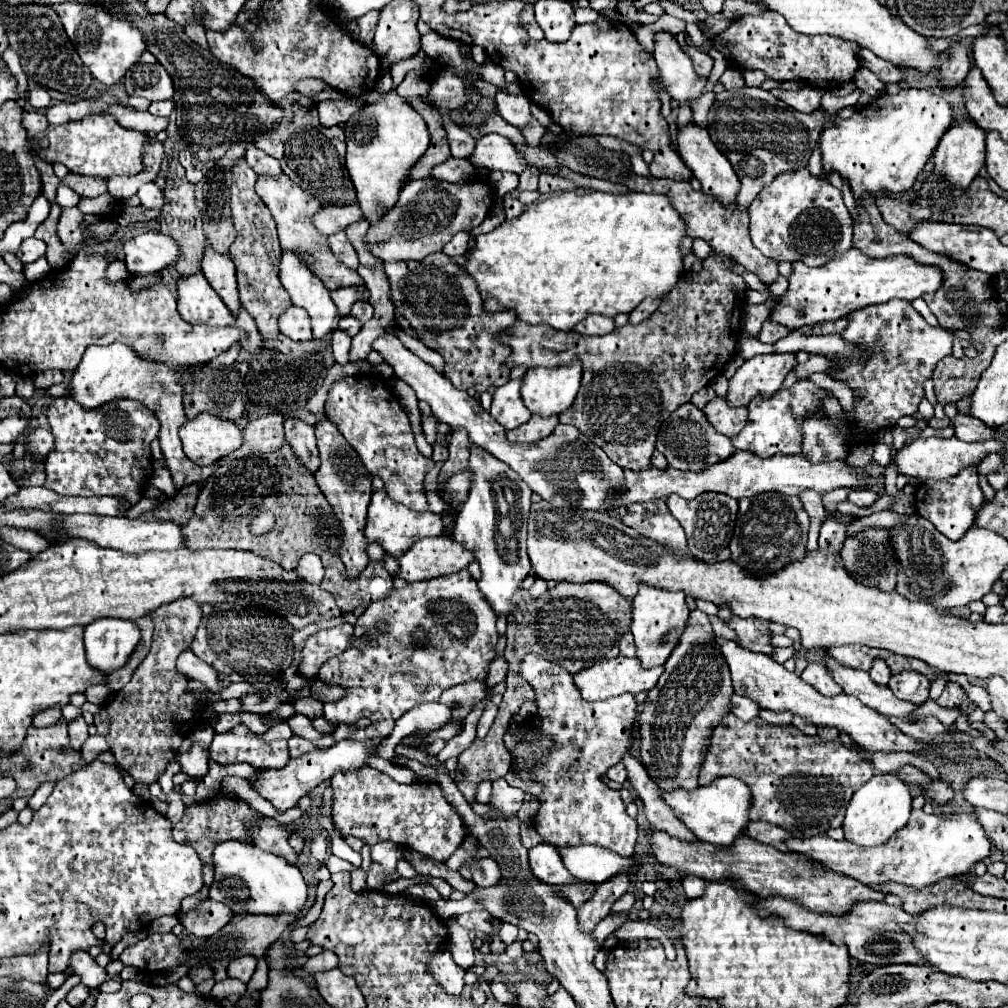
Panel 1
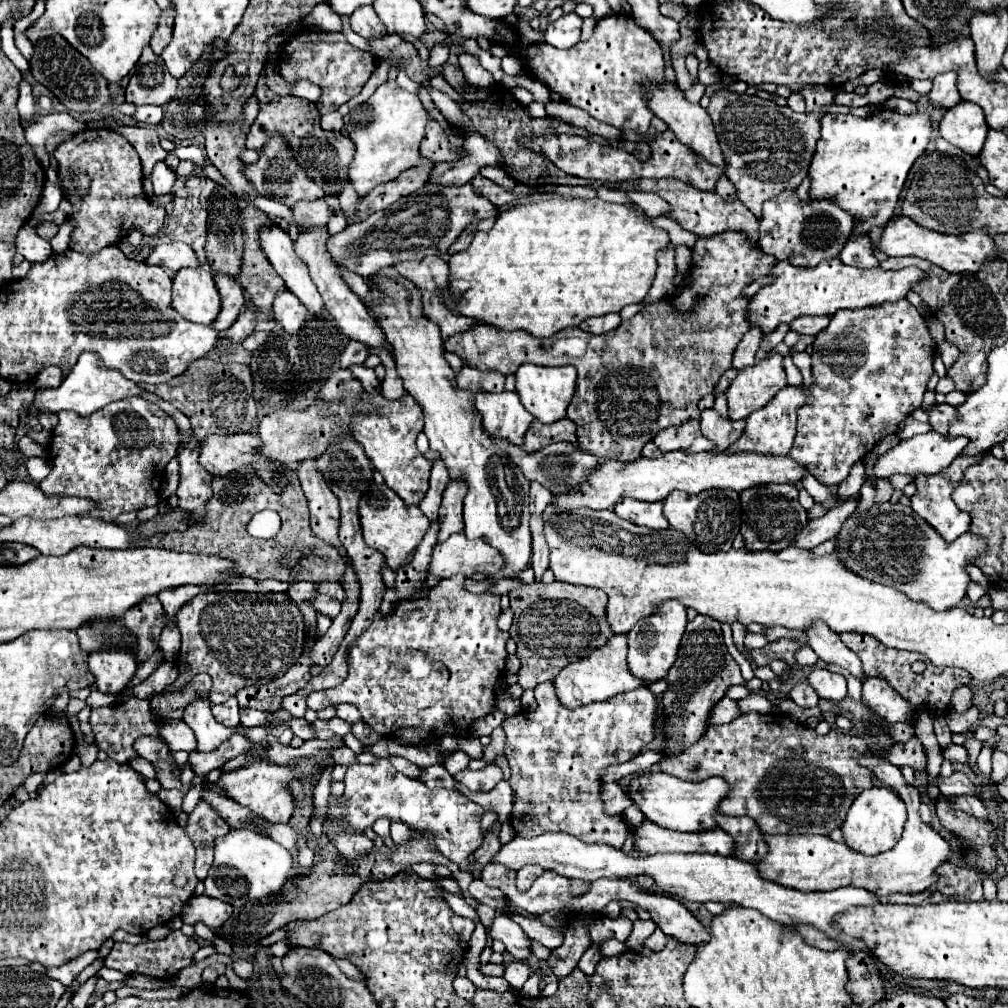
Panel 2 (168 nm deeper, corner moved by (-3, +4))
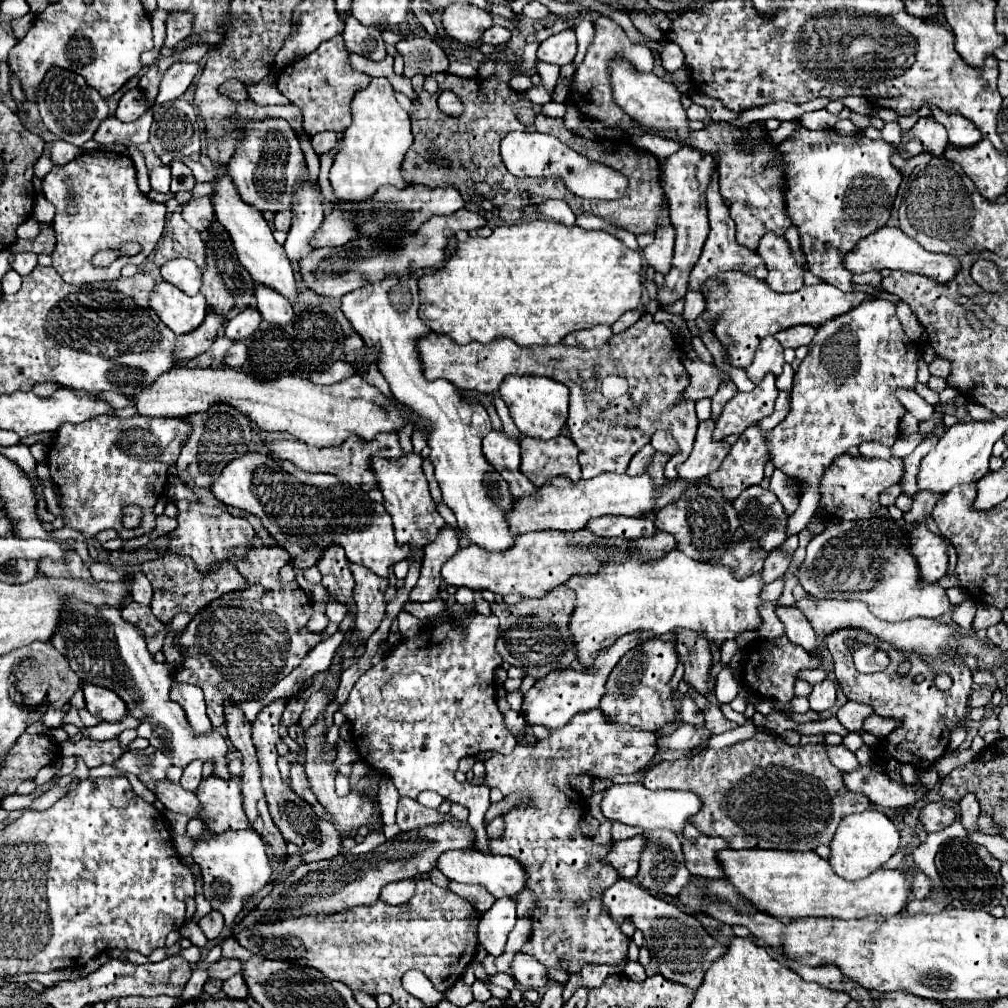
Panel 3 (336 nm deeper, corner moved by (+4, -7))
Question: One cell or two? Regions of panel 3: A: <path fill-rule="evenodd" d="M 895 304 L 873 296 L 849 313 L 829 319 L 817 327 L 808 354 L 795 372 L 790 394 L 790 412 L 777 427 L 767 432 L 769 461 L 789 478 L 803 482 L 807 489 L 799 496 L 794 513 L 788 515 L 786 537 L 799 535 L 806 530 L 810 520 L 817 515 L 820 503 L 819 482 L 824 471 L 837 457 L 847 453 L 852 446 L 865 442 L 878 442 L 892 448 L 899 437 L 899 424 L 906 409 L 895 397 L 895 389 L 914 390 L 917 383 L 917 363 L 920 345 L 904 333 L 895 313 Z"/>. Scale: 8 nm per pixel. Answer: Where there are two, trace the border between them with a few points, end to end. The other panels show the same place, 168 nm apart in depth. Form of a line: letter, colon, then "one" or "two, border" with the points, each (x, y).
A: one

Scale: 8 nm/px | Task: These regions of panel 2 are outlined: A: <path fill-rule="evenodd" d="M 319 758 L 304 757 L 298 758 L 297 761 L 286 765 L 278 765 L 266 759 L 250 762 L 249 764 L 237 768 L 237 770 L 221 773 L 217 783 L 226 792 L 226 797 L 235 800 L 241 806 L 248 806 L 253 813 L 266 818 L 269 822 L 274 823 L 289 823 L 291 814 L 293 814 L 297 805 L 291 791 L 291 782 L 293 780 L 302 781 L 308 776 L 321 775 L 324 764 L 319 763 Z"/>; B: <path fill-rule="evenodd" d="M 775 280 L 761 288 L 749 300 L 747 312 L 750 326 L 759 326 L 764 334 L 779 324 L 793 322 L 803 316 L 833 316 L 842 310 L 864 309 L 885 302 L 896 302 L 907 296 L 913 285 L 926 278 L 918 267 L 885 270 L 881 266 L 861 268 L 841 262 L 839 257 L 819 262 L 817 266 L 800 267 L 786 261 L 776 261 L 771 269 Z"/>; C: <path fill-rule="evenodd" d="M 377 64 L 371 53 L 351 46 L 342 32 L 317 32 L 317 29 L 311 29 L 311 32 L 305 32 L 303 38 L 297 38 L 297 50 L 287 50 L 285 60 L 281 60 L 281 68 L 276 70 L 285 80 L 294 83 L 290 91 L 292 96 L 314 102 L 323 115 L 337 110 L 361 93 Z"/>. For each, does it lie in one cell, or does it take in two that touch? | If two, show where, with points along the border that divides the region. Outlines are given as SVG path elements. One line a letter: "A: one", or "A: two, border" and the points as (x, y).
A: one
B: one
C: two, border (294, 83), (299, 79), (309, 79), (315, 83), (321, 89), (320, 96), (315, 103)

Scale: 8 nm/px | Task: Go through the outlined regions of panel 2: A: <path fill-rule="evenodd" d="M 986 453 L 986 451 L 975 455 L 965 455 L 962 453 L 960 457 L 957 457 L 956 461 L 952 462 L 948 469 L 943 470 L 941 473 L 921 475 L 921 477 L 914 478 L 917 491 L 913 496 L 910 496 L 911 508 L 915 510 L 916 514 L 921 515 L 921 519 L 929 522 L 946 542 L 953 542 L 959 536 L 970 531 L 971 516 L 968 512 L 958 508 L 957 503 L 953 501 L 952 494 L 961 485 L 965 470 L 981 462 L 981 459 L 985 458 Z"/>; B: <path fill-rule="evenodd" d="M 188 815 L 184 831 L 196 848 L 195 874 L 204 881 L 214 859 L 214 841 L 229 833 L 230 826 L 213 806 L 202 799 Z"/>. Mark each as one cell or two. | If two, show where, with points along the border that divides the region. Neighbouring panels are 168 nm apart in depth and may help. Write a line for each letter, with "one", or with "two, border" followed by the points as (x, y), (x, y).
A: one
B: one

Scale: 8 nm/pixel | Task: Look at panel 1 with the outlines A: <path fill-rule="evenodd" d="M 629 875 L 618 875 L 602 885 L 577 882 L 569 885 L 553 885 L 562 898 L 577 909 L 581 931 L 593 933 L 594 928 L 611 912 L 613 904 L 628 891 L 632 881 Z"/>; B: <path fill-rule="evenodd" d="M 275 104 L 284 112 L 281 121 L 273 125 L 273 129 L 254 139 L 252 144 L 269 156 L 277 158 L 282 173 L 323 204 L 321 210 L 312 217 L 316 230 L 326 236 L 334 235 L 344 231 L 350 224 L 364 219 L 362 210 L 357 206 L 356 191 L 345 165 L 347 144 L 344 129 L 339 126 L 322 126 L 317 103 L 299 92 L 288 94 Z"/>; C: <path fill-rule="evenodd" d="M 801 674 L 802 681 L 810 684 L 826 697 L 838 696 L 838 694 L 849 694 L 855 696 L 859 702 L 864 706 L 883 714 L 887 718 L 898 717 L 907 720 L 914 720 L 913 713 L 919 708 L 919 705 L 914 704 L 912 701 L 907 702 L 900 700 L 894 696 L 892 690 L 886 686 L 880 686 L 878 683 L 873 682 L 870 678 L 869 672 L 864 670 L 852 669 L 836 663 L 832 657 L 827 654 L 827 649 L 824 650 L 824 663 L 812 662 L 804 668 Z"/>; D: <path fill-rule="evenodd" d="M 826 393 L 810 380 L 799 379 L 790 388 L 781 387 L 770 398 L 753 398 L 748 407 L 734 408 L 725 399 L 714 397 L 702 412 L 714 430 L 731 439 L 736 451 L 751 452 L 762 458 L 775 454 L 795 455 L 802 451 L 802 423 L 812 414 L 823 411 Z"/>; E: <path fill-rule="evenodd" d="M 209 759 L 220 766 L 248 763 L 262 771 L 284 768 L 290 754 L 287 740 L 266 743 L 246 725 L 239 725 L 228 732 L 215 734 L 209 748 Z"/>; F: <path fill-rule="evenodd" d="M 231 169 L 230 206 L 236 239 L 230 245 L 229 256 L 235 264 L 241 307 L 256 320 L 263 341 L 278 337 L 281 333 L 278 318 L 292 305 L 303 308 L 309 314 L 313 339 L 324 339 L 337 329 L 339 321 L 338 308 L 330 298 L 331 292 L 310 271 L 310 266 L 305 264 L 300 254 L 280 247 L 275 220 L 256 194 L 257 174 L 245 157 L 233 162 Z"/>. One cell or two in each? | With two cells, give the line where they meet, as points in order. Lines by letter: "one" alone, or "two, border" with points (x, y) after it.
A: two, border (597, 885), (593, 894), (578, 909)
B: two, border (356, 203), (339, 205), (323, 206)
C: two, border (824, 663), (833, 680), (843, 692)
D: two, border (747, 407), (747, 418), (742, 429), (730, 438)
E: one
F: two, border (283, 249), (277, 263), (277, 276), (292, 304)

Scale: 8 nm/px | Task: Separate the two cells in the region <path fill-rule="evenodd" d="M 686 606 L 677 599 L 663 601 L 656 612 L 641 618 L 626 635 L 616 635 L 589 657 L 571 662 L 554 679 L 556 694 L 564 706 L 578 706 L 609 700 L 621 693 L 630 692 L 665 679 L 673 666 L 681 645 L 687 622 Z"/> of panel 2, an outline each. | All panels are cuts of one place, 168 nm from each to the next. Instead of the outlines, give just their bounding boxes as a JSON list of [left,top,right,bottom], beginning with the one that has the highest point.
[[626,599,687,686],[554,635,647,708]]

